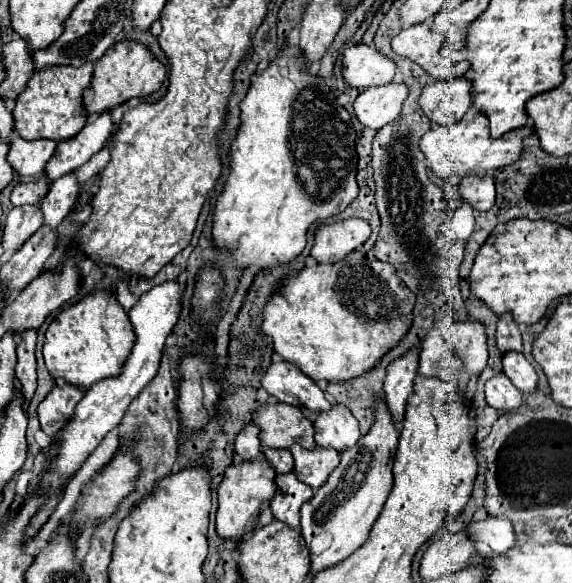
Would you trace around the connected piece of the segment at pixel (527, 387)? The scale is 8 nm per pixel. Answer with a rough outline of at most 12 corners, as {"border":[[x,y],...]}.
{"border":[[522,354],[502,358],[504,374],[520,392],[538,390],[538,374]]}

